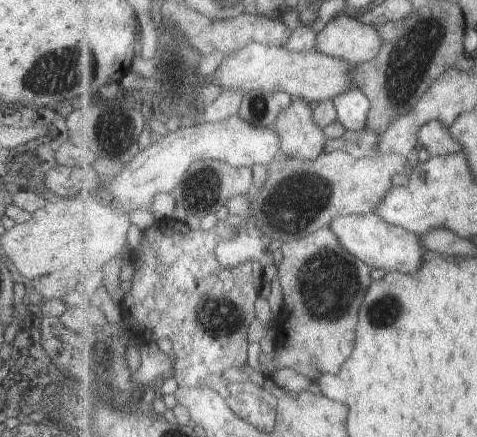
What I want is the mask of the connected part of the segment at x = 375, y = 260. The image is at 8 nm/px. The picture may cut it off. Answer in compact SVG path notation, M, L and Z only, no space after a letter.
M380 214L338 216L330 228L340 236L342 244L353 252L354 256L374 268L386 273L402 271L409 275L416 274L424 268L428 251L424 250L422 235L388 222Z

